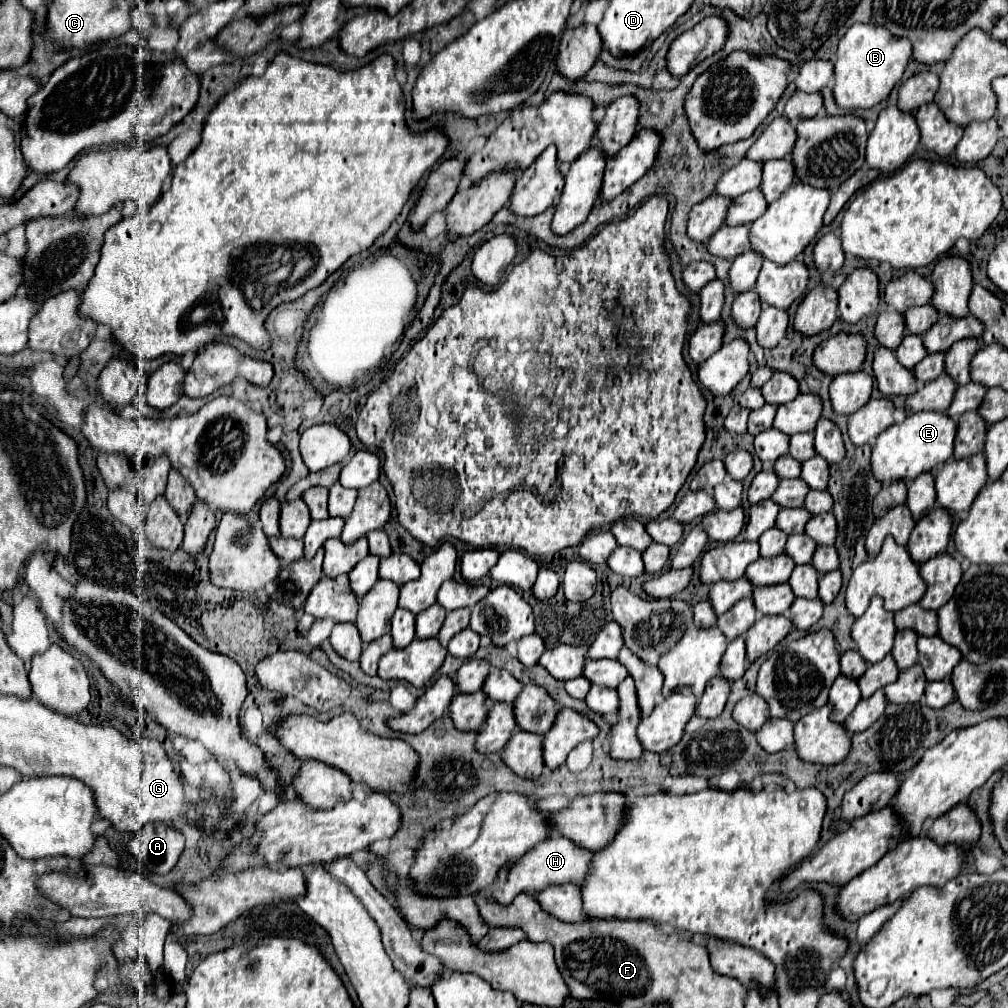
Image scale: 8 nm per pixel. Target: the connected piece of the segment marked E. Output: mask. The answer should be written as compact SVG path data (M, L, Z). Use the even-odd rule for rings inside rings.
M919 411L909 415L903 423L895 423L885 429L875 445L871 455L873 475L881 483L899 481L899 479L915 479L923 471L931 471L941 463L949 461L953 455L953 441L957 433L957 423L947 413L937 411Z

